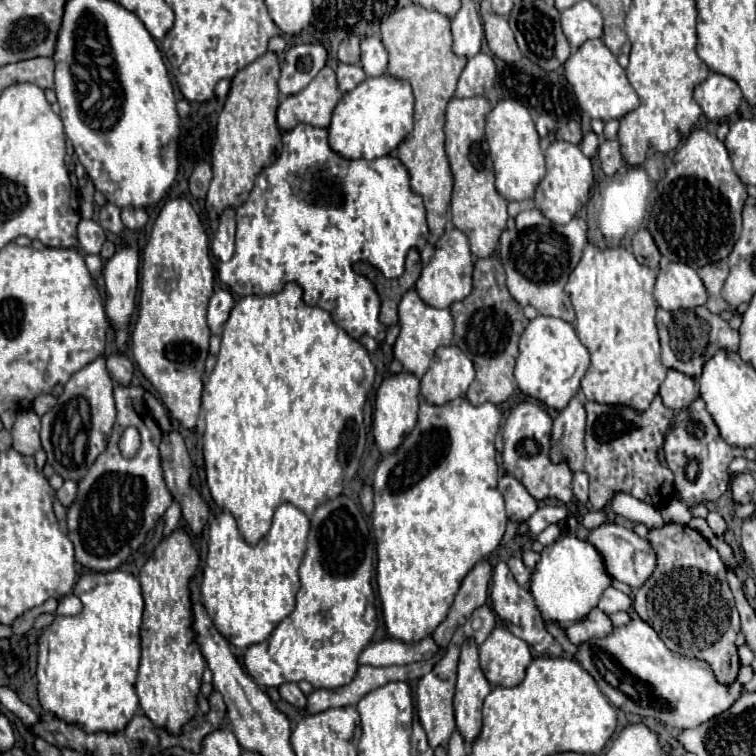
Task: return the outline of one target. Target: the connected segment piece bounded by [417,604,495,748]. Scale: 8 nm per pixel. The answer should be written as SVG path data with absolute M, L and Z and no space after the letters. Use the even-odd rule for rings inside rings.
M481 606L473 612L473 618L469 618L461 628L455 630L447 650L441 654L441 660L433 666L431 672L427 672L421 680L419 680L419 686L417 686L417 714L419 714L419 720L421 720L421 726L425 728L427 732L427 738L429 738L429 744L431 748L437 748L437 746L447 746L449 742L449 736L451 732L455 730L455 718L453 718L453 694L455 694L455 680L457 680L457 660L459 660L459 653L461 645L465 638L473 636L477 642L483 642L491 630L495 628L495 614L489 610L489 606ZM473 618L481 618L483 626L479 630L473 630L471 628L471 620Z

